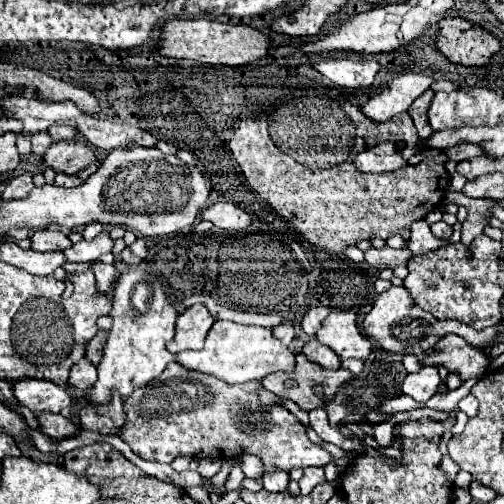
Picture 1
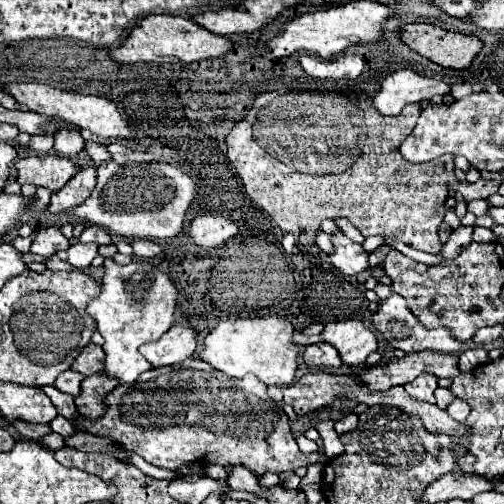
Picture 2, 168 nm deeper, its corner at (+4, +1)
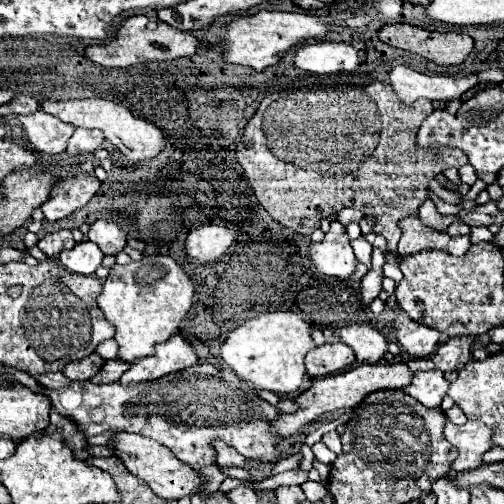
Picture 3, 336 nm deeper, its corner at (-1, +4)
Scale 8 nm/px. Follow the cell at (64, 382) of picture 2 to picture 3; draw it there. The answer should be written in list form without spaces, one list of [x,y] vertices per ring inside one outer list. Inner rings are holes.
[[[44,372],[44,374],[38,376],[36,380],[40,380],[46,388],[66,388],[66,384],[72,382],[72,380],[64,378],[62,372]]]

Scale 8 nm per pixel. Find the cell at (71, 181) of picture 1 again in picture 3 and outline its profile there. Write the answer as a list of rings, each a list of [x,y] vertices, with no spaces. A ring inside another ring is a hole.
[[[94,174],[66,178],[56,182],[56,186],[50,192],[50,200],[42,206],[42,212],[48,222],[56,222],[72,214],[74,210],[86,206],[90,198],[98,192],[100,182]]]

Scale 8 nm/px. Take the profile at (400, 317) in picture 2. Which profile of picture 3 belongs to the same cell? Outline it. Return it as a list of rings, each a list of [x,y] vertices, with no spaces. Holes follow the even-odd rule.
[[[404,312],[398,314],[392,326],[396,332],[398,344],[414,358],[432,356],[440,344],[440,332],[436,332],[434,328],[428,328],[426,324],[410,320],[410,316],[406,316]]]

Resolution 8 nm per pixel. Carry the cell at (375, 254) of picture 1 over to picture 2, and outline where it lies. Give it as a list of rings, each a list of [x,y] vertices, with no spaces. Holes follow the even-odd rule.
[[[341,231],[331,235],[331,243],[333,243],[333,253],[329,253],[329,261],[339,273],[357,275],[369,267],[367,265],[369,255],[363,251],[363,247],[347,239]]]

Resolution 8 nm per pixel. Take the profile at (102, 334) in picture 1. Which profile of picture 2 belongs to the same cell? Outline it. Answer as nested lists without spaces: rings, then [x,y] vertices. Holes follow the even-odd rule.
[[[89,343],[81,355],[75,359],[75,363],[71,365],[71,371],[77,371],[81,375],[95,375],[101,373],[105,369],[105,353],[101,347]]]

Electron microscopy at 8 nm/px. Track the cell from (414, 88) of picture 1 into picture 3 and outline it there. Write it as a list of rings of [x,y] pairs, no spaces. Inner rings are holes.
[[[396,66],[390,72],[390,84],[402,104],[410,106],[418,98],[446,100],[460,98],[466,90],[478,84],[476,76],[448,78],[440,74],[420,74],[408,66]]]

